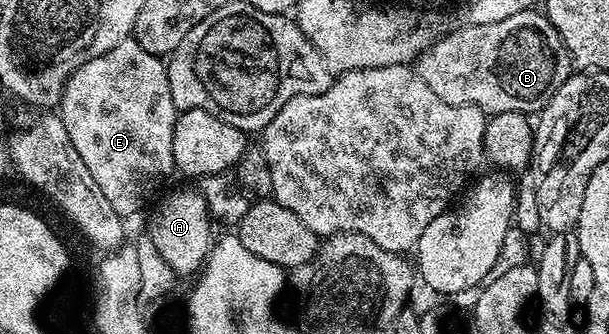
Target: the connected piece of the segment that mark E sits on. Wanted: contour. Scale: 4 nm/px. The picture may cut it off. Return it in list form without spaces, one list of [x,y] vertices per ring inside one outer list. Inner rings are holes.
[[[132,37],[108,49],[108,53],[100,53],[100,57],[84,61],[84,65],[80,65],[80,69],[76,69],[72,77],[68,77],[62,90],[60,116],[70,140],[102,194],[115,213],[123,219],[130,219],[147,202],[148,205],[158,185],[171,172],[175,172],[172,133],[179,114],[172,101],[166,63],[159,56],[148,53],[148,49],[141,47]]]

